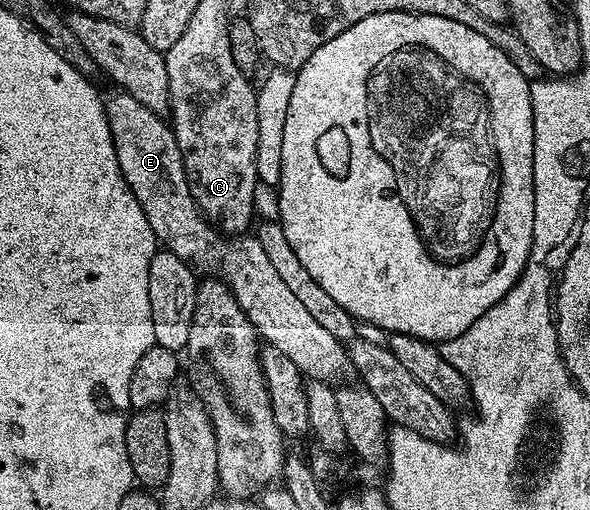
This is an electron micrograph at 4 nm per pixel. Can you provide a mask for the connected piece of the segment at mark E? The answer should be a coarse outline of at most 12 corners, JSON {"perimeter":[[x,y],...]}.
{"perimeter":[[116,94],[119,169],[158,244],[220,277],[258,336],[302,376],[351,371],[283,285],[256,234],[198,211],[172,126]]}

